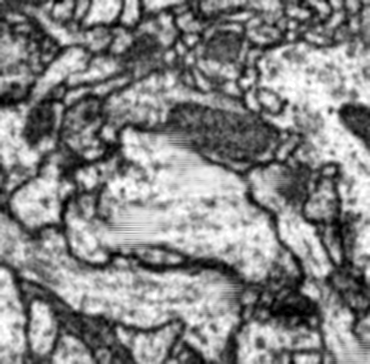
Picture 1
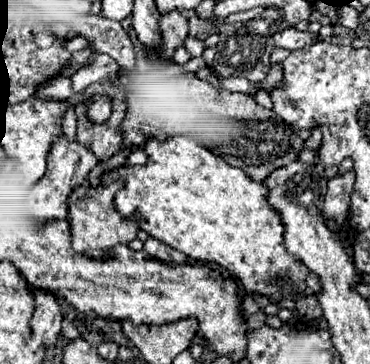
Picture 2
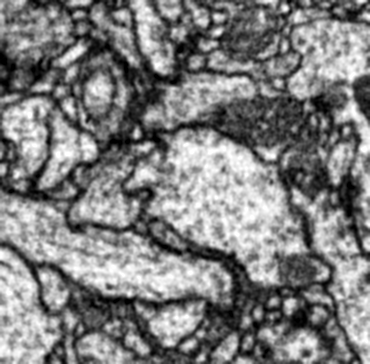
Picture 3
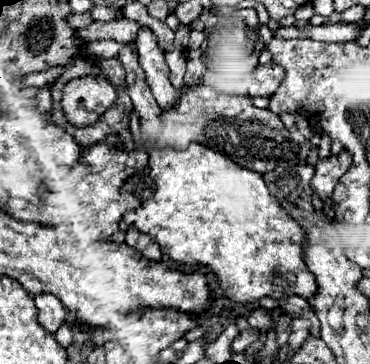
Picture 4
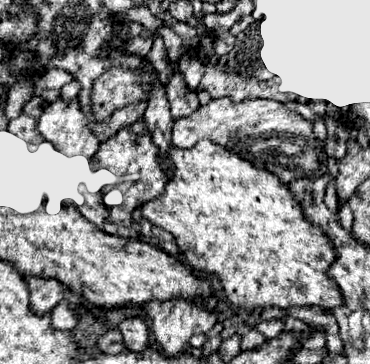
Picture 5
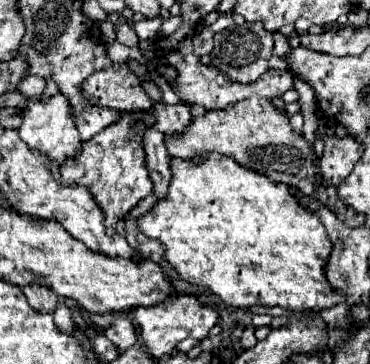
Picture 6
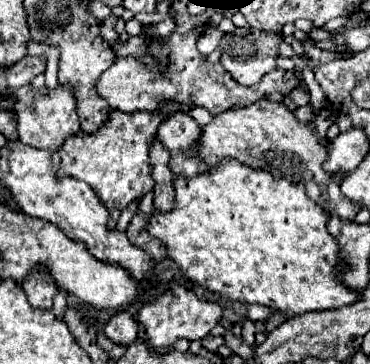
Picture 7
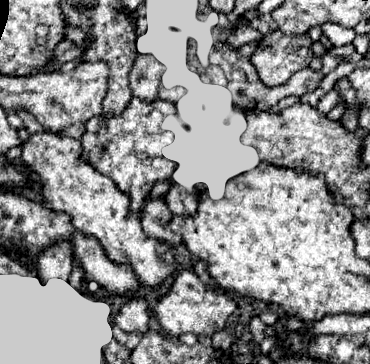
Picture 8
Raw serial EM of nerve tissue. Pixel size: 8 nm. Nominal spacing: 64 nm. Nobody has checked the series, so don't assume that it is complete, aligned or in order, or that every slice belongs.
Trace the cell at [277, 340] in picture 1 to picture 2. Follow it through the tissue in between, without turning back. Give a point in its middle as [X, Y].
[279, 355]

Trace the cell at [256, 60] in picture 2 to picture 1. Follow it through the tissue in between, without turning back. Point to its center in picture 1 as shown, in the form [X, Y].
[222, 54]

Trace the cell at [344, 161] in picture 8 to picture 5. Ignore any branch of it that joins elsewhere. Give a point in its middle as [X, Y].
[254, 128]

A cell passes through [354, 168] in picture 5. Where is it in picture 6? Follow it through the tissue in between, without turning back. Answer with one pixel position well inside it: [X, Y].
[341, 154]

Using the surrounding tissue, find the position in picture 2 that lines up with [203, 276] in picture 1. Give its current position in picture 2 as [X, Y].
[209, 276]

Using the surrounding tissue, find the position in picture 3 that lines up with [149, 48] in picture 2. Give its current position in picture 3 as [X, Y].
[143, 30]

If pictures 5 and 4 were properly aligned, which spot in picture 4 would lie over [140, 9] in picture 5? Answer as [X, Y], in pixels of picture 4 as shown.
[113, 8]

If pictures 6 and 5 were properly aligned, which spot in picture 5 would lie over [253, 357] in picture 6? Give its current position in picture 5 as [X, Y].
[258, 356]

